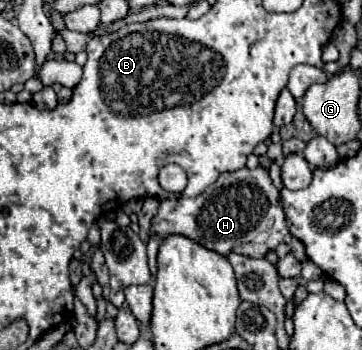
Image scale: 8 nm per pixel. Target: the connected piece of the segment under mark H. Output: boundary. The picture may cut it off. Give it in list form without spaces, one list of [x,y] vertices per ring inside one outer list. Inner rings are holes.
[[[261,166],[253,170],[241,168],[235,172],[223,172],[219,180],[197,198],[177,196],[161,200],[159,212],[151,220],[151,236],[167,238],[171,234],[187,236],[189,240],[221,256],[235,252],[237,246],[255,242],[261,234],[265,234],[267,252],[275,250],[281,242],[289,244],[293,238],[285,226],[279,190],[273,186],[269,172]]]

